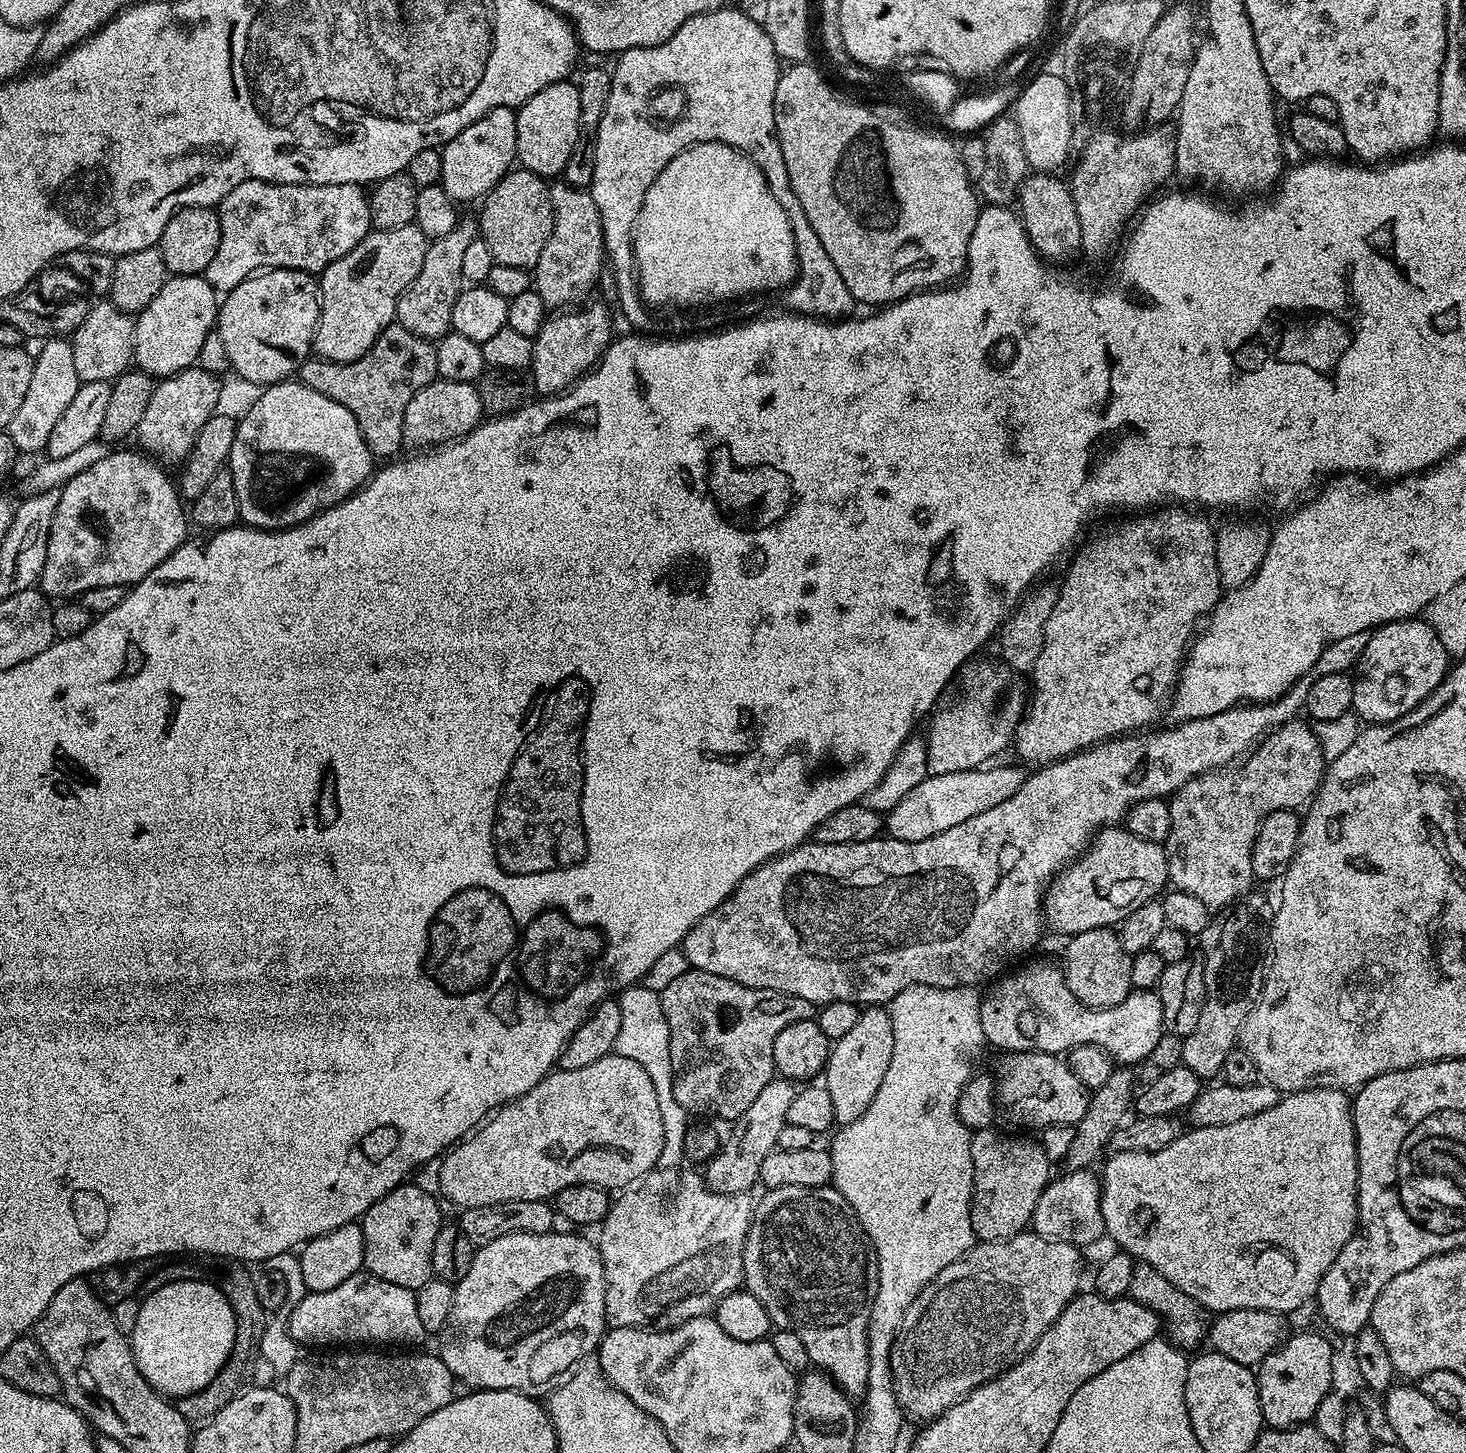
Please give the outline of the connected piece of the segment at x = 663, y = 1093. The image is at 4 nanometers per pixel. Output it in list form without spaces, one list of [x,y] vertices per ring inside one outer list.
[[[633,986],[619,993],[622,1027],[618,1030],[615,1055],[630,1058],[630,1062],[638,1062],[638,1066],[646,1070],[650,1082],[654,1082],[654,1090],[658,1094],[658,1110],[662,1110],[662,1118],[665,1122],[689,1119],[688,1111],[678,1106],[678,1098],[674,1098],[670,1066],[670,1026],[666,1022],[666,1014],[662,1014],[659,991],[655,987],[653,989],[644,987]]]

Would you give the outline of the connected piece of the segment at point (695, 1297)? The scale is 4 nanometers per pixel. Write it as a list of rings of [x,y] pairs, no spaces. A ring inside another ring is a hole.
[[[688,1166],[678,1168],[658,1168],[642,1174],[634,1182],[625,1184],[620,1196],[611,1201],[608,1214],[604,1223],[599,1225],[600,1240],[598,1247],[602,1266],[604,1267],[604,1277],[606,1278],[606,1324],[608,1328],[639,1328],[651,1325],[651,1320],[657,1320],[660,1326],[675,1326],[682,1322],[690,1322],[690,1318],[698,1318],[715,1313],[716,1308],[726,1298],[726,1294],[737,1291],[744,1283],[744,1243],[746,1234],[752,1225],[752,1214],[754,1211],[754,1200],[748,1192],[726,1193],[716,1192],[710,1188],[705,1177],[698,1171],[691,1172]]]

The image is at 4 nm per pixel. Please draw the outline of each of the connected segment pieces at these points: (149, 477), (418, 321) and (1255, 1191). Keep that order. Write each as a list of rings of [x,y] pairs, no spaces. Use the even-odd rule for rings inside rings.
[[[109,451],[102,462],[90,466],[90,470],[82,470],[82,474],[70,478],[70,482],[60,489],[58,510],[54,514],[48,539],[46,562],[38,581],[39,591],[45,596],[80,598],[86,590],[94,590],[98,586],[134,585],[146,578],[150,570],[170,558],[170,554],[174,554],[174,550],[178,550],[189,539],[190,520],[173,477],[171,480],[153,457],[143,451],[135,451]]]
[[[461,219],[450,234],[429,243],[426,258],[422,258],[422,270],[418,270],[418,278],[414,278],[414,282],[410,282],[408,289],[398,298],[395,323],[406,326],[410,334],[418,334],[433,342],[452,331],[454,302],[458,302],[466,284],[462,274],[462,257],[477,236],[477,221]]]
[[[1311,1088],[1305,1092],[1289,1092],[1281,1095],[1279,1102],[1270,1110],[1254,1114],[1254,1118],[1242,1118],[1242,1122],[1230,1122],[1226,1126],[1189,1127],[1163,1150],[1112,1152],[1103,1161],[1105,1164],[1100,1190],[1102,1222],[1107,1239],[1112,1239],[1117,1249],[1127,1252],[1137,1261],[1154,1266],[1158,1274],[1174,1282],[1178,1290],[1190,1294],[1190,1298],[1198,1301],[1205,1310],[1213,1308],[1213,1313],[1219,1314],[1239,1308],[1261,1308],[1292,1314],[1295,1308],[1302,1307],[1307,1300],[1309,1303],[1315,1297],[1326,1270],[1330,1270],[1342,1246],[1346,1246],[1346,1242],[1350,1242],[1350,1238],[1356,1233],[1360,1211],[1356,1201],[1358,1150],[1352,1108],[1353,1101],[1342,1088]]]

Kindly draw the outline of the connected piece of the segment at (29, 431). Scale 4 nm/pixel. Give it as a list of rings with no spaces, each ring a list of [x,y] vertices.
[[[53,338],[45,340],[39,347],[40,353],[35,353],[32,362],[30,386],[26,389],[26,398],[22,398],[22,406],[18,406],[17,412],[14,413],[14,418],[10,418],[6,429],[10,434],[10,438],[14,438],[14,446],[17,453],[20,454],[24,454],[24,452],[43,453],[47,449],[50,442],[50,433],[54,430],[58,418],[62,418],[62,414],[66,414],[66,406],[70,406],[74,394],[78,394],[82,383],[78,378],[78,370],[74,367],[74,350],[67,339]]]

